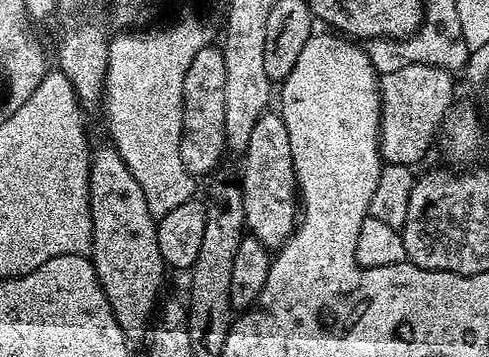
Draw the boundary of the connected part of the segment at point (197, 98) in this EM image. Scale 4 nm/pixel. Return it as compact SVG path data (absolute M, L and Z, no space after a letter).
M208 43L193 55L193 63L185 71L185 83L181 86L181 128L179 131L179 158L185 171L196 179L202 179L219 165L227 149L225 139L225 55L222 48Z

